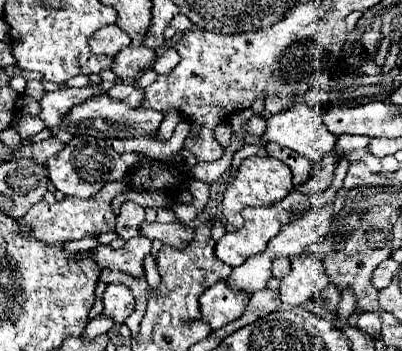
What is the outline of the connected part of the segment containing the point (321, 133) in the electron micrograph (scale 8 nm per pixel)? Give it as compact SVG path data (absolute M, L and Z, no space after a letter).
M301 104L301 106L293 106L281 114L267 118L267 130L263 134L263 142L277 142L283 148L289 148L289 150L309 158L313 164L317 164L335 148L337 136L333 136L329 130L325 130L325 124L321 122L321 118L317 116L315 110L311 110L307 104Z

